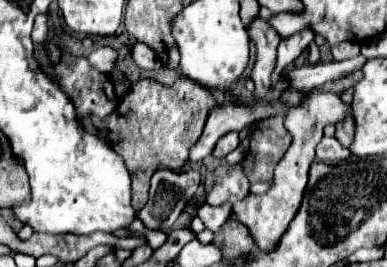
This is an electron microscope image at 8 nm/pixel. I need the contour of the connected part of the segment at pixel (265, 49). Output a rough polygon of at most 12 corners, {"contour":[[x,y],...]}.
{"contour":[[261,18],[249,28],[255,44],[251,80],[261,100],[271,90],[277,32]]}

